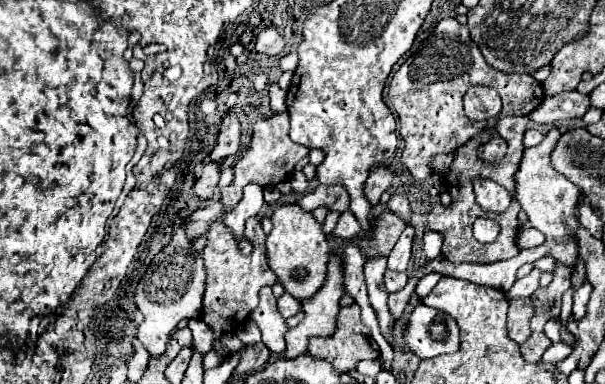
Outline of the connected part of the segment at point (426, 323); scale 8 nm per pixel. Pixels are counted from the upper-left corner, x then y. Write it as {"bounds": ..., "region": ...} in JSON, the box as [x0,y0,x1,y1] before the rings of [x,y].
{"bounds":[406,305,460,359],"region":[[[418,305],[408,321],[406,345],[420,357],[430,359],[444,353],[456,353],[460,347],[458,325],[444,311]]]}

